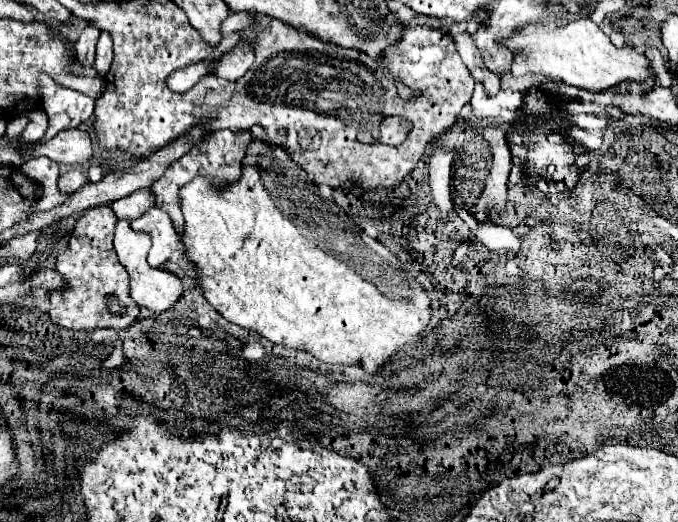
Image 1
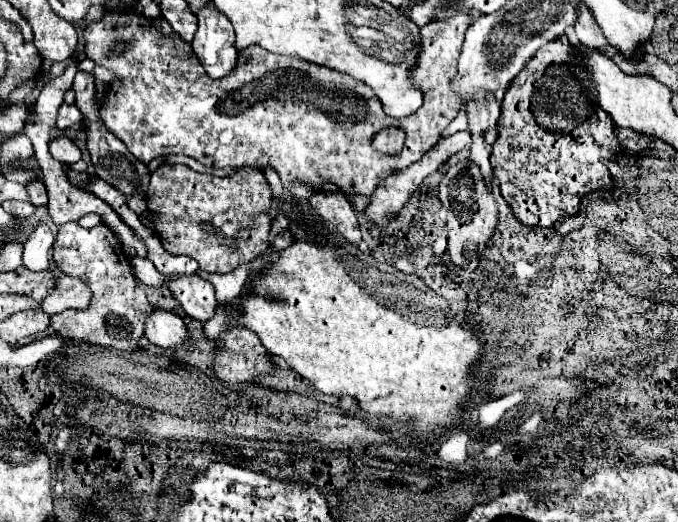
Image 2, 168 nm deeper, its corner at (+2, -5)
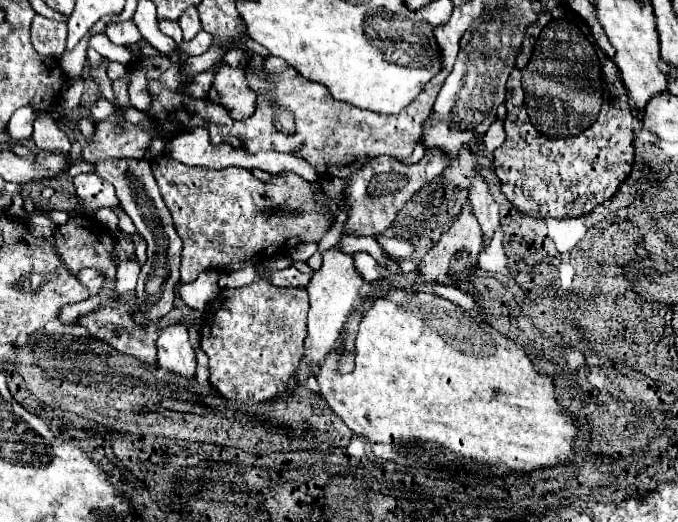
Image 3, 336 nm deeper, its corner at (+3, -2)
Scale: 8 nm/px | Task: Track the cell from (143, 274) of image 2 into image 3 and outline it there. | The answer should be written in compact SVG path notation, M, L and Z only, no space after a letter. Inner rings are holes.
M206 270L202 272L194 282L180 286L180 296L186 302L186 306L194 310L204 310L220 292L218 288L220 272L218 270Z

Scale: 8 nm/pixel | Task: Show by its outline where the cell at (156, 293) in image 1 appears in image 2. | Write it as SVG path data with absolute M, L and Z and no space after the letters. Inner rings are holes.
M151 307L151 313L147 317L145 323L145 337L163 349L169 347L183 347L183 345L191 345L187 343L187 327L181 319L181 315L177 315L175 311L165 311L161 307Z

